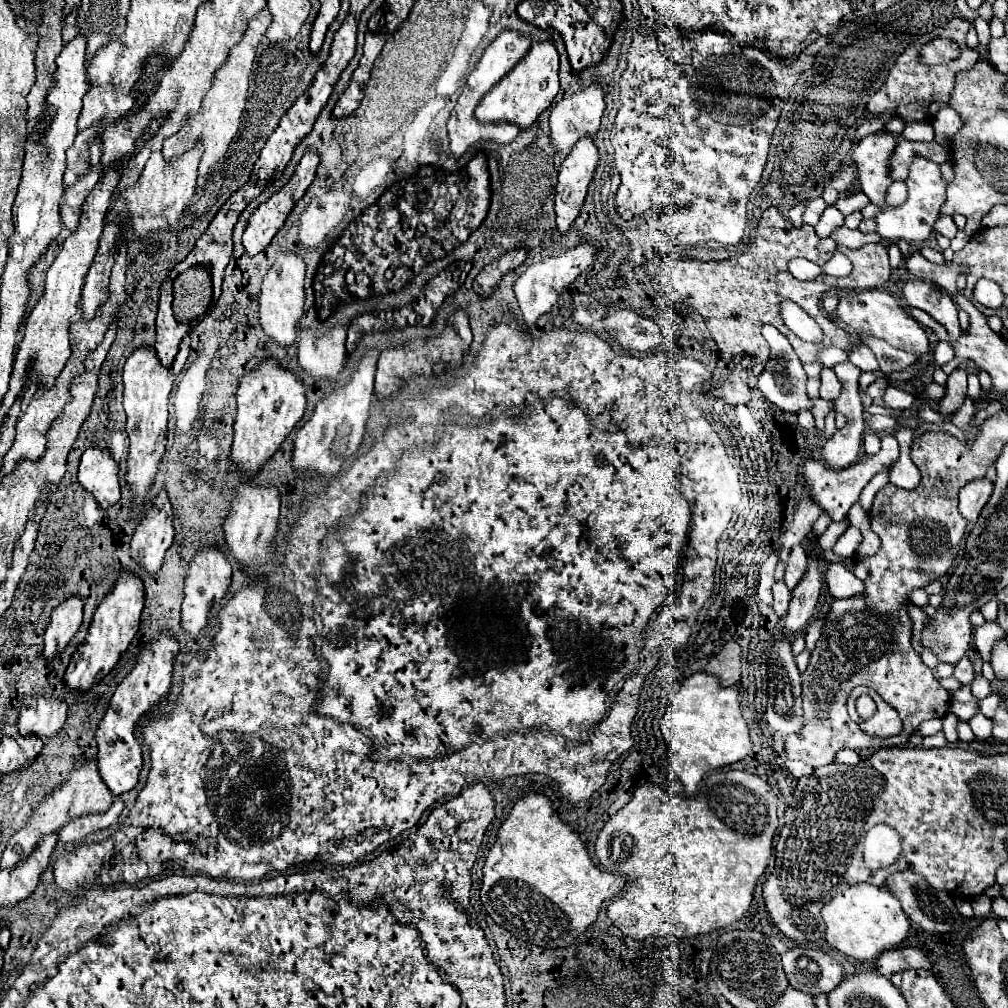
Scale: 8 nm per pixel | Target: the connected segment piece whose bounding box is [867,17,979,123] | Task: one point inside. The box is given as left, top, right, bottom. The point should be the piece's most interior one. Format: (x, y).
(912, 90)

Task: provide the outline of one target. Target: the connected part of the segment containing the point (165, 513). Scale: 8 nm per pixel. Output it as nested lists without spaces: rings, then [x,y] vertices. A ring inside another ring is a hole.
[[[161,491],[153,507],[137,525],[135,535],[131,539],[131,559],[143,565],[143,569],[151,575],[159,573],[159,569],[163,567],[165,551],[173,543],[171,517],[171,503],[167,499],[167,493]]]

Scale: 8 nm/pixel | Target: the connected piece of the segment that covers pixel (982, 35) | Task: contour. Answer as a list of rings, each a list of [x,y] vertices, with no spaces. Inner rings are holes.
[[[977,17],[977,19],[973,21],[973,27],[975,27],[977,35],[979,35],[979,41],[981,41],[983,45],[987,45],[987,43],[989,43],[989,39],[991,39],[991,33],[989,33],[989,23],[987,23],[985,19]]]

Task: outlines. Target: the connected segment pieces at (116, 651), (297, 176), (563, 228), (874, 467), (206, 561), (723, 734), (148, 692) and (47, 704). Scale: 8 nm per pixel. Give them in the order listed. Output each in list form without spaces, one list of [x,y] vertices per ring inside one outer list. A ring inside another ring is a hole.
[[[121,571],[121,577],[117,579],[115,589],[103,599],[103,603],[97,607],[93,615],[93,623],[89,627],[89,635],[85,643],[75,651],[67,671],[65,671],[65,685],[69,691],[91,691],[105,675],[109,675],[115,665],[119,663],[121,655],[129,649],[133,637],[139,629],[139,615],[143,609],[143,583],[137,575],[129,571]]]
[[[307,151],[307,153],[303,155],[303,159],[299,161],[299,165],[297,165],[297,169],[295,169],[291,181],[289,181],[283,189],[279,189],[269,201],[265,201],[265,203],[251,215],[249,225],[247,225],[245,233],[243,233],[243,247],[245,247],[247,255],[257,255],[257,253],[261,253],[261,251],[271,243],[271,239],[273,239],[275,233],[283,227],[283,223],[285,223],[287,215],[291,213],[291,209],[295,207],[295,203],[305,195],[305,191],[307,191],[309,185],[313,183],[317,163],[319,163],[319,157],[313,157],[313,153]]]
[[[589,137],[577,141],[567,161],[563,161],[559,169],[559,183],[555,187],[555,213],[559,233],[565,235],[571,223],[577,219],[587,195],[587,187],[595,175],[597,163],[599,151]]]
[[[883,435],[881,437],[881,451],[877,455],[865,455],[859,463],[847,467],[847,469],[827,469],[823,463],[815,461],[815,459],[807,459],[803,465],[803,487],[805,491],[813,497],[813,501],[817,505],[821,505],[821,509],[829,515],[831,521],[841,521],[847,517],[847,511],[851,509],[851,505],[857,501],[859,493],[863,491],[863,487],[869,483],[869,479],[879,473],[883,467],[893,465],[899,457],[899,445],[897,439],[893,435]]]
[[[211,547],[211,549],[199,551],[191,559],[187,579],[185,579],[185,599],[183,599],[183,611],[181,611],[181,627],[185,633],[199,635],[199,631],[207,625],[211,607],[223,601],[229,585],[231,585],[231,565],[219,549]]]
[[[693,673],[683,681],[679,691],[673,693],[667,705],[667,713],[661,721],[661,731],[669,743],[669,761],[673,771],[683,781],[687,795],[695,793],[703,773],[733,765],[745,759],[753,749],[749,727],[739,707],[739,689],[723,687],[719,677],[707,673]]]
[[[163,633],[151,645],[147,645],[137,657],[135,669],[123,679],[123,683],[113,693],[109,709],[99,723],[99,729],[95,733],[95,739],[99,745],[99,753],[97,753],[99,773],[103,777],[103,783],[109,785],[109,791],[113,795],[123,795],[137,785],[137,779],[143,767],[143,751],[135,739],[135,727],[143,715],[155,709],[155,705],[167,703],[169,691],[171,691],[173,661],[175,661],[177,651],[179,651],[177,641],[169,637],[167,633]]]
[[[37,695],[37,697],[29,697],[25,701],[25,705],[19,711],[19,733],[23,733],[23,737],[29,737],[31,733],[35,733],[35,737],[43,737],[43,741],[55,737],[55,733],[59,733],[59,729],[65,725],[67,719],[67,705],[65,701],[57,701],[49,695]]]

